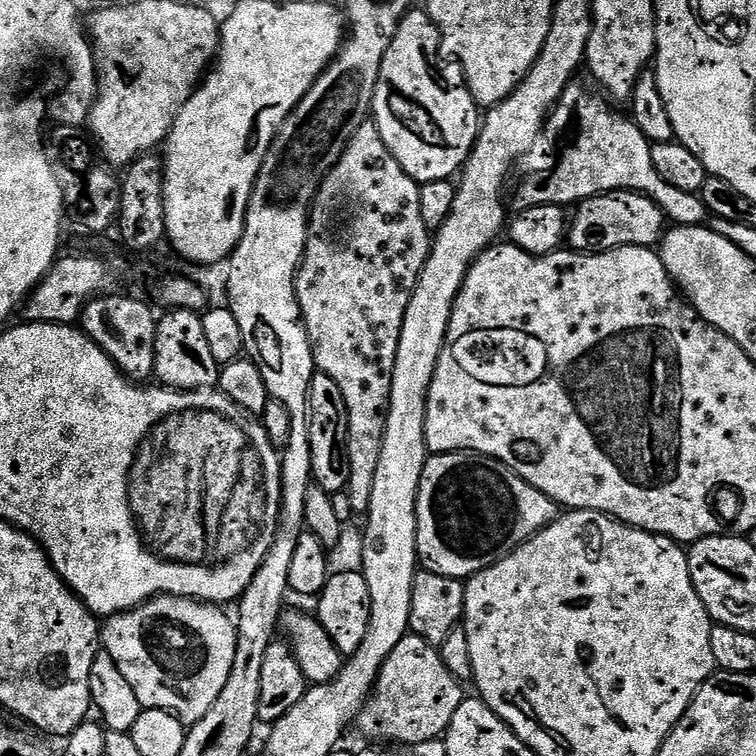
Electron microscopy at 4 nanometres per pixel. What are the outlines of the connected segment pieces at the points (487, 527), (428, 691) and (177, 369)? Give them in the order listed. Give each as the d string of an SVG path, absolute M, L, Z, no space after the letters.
M442 452L429 455L422 470L422 482L416 503L416 554L419 567L425 572L467 581L468 577L478 574L483 568L489 568L491 564L497 564L502 557L509 556L519 544L527 542L534 533L541 532L551 520L556 519L557 515L558 506L549 496L542 494L542 490L534 490L534 486L527 484L516 472L511 472L502 462L491 460L488 456L480 456L477 452Z
M404 636L402 642L398 642L398 646L394 646L394 650L386 658L380 677L376 679L376 687L360 709L360 732L372 740L389 740L392 744L409 746L441 739L454 718L454 710L458 710L458 706L466 698L466 692L460 688L463 688L461 681L456 680L450 670L446 670L446 662L442 662L437 645L426 642L421 636Z
M168 310L163 315L156 322L155 379L163 387L177 388L179 392L216 388L220 383L222 364L214 358L214 353L206 342L206 330L201 313L190 310Z

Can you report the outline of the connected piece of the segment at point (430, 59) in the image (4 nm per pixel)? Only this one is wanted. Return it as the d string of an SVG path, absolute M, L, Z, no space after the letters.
M410 10L400 19L400 25L396 28L394 38L388 43L382 66L378 70L371 115L390 154L400 163L402 170L406 170L408 177L420 184L452 180L471 156L472 147L480 136L482 112L464 82L464 73L442 55L440 31L428 17L427 11Z

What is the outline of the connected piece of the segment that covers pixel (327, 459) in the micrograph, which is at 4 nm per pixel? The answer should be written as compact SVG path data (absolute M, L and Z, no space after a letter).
M317 371L310 382L308 395L308 422L310 424L310 450L312 451L312 479L315 487L329 494L343 492L350 482L350 454L346 454L348 415L342 390L326 373Z

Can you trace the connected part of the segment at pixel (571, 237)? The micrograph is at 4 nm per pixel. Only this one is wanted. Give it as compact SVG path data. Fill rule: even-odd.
M603 192L600 196L591 196L575 205L574 211L567 221L566 244L573 252L591 254L593 252L609 252L622 246L638 246L652 248L659 245L666 231L664 211L648 196L640 192Z

